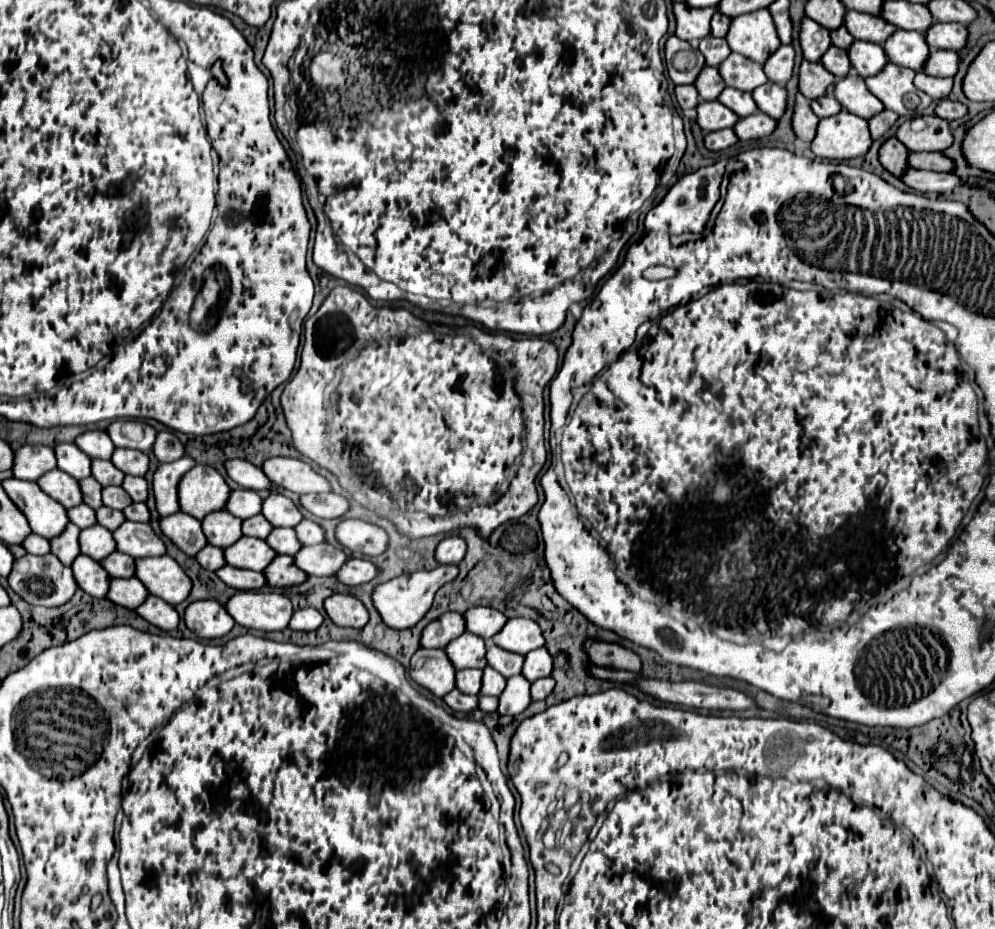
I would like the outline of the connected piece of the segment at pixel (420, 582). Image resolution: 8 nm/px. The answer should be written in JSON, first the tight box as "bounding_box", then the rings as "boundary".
{"bounding_box":[371,565,459,629],"boundary":[[[439,565],[433,571],[415,571],[415,573],[407,575],[407,579],[403,575],[395,577],[395,579],[391,579],[387,583],[381,583],[373,589],[373,593],[371,593],[373,605],[379,611],[383,623],[387,623],[387,627],[391,627],[391,629],[409,629],[429,611],[435,593],[447,581],[453,581],[457,577],[457,573],[459,573],[459,569],[455,565]]]}

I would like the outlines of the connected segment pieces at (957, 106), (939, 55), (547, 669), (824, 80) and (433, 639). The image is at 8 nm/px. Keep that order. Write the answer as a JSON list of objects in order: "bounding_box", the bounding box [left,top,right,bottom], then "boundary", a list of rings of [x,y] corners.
[{"bounding_box":[935,99,967,121],"boundary":[[[943,99],[935,107],[935,115],[941,117],[941,119],[947,119],[947,121],[961,119],[965,113],[967,113],[967,107],[963,103],[955,103],[955,101],[949,101],[949,99]]]},{"bounding_box":[921,51,959,77],"boundary":[[[931,51],[927,65],[921,69],[933,77],[955,77],[959,57],[955,51]]]},{"bounding_box":[523,649,553,681],"boundary":[[[535,649],[531,653],[525,655],[525,663],[523,663],[523,677],[527,681],[537,681],[541,677],[549,677],[553,669],[553,659],[547,653],[547,649]]]},{"bounding_box":[799,61,835,99],"boundary":[[[803,61],[799,67],[799,91],[807,99],[815,99],[827,93],[827,89],[835,83],[835,75],[829,73],[821,63]]]},{"bounding_box":[421,613,465,649],"boundary":[[[443,613],[439,619],[431,621],[423,633],[421,633],[421,647],[429,647],[429,649],[443,649],[449,645],[449,641],[453,641],[455,637],[459,637],[461,633],[465,633],[465,619],[461,613]]]}]

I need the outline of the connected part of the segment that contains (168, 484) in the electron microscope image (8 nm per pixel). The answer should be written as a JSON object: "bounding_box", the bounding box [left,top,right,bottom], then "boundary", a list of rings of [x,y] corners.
{"bounding_box":[153,457,195,517],"boundary":[[[181,457],[179,461],[173,463],[161,463],[153,475],[153,493],[155,493],[155,503],[157,511],[161,517],[173,515],[179,511],[177,503],[177,485],[179,479],[195,467],[195,461],[191,457]]]}

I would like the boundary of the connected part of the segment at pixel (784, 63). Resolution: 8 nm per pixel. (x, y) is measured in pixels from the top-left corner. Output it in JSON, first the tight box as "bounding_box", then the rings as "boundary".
{"bounding_box":[763,45,795,85],"boundary":[[[781,45],[763,65],[763,71],[767,73],[769,81],[783,85],[791,79],[793,75],[793,59],[795,59],[795,51],[791,45]]]}

